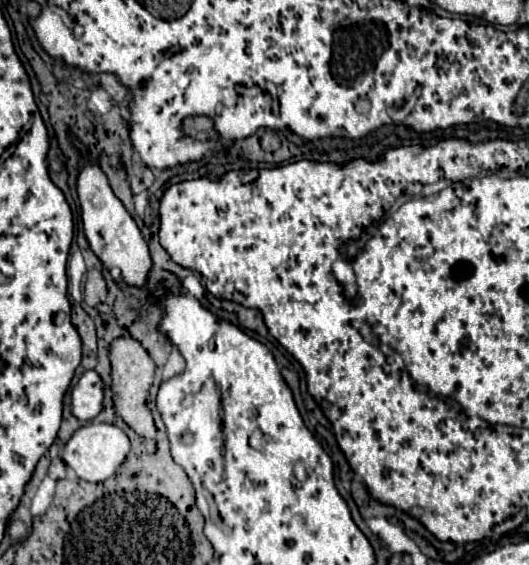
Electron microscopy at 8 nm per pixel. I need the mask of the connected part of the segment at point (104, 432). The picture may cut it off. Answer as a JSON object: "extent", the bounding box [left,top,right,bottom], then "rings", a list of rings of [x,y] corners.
{"extent":[60,423,130,483],"rings":[[[90,423],[86,427],[80,427],[72,435],[72,439],[66,443],[60,455],[80,479],[98,483],[112,477],[118,471],[118,467],[126,461],[128,453],[130,453],[130,439],[120,427],[108,423]]]}

